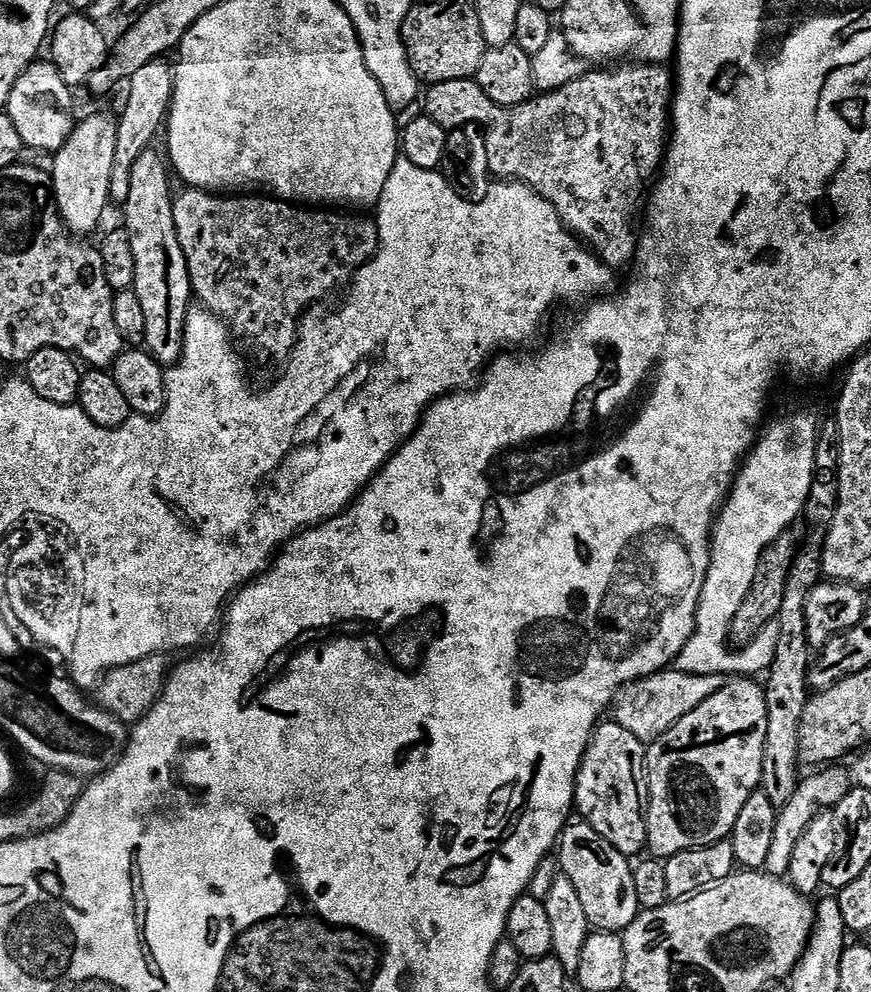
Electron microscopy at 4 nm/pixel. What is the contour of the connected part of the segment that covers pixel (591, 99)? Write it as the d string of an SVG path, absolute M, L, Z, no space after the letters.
M647 62L637 65L637 68L620 68L617 72L585 71L583 76L566 82L566 86L554 92L533 95L524 104L509 108L490 102L475 79L438 82L431 85L423 97L424 115L449 130L481 124L485 138L492 143L485 146L484 152L488 155L488 168L496 178L530 186L551 202L569 232L605 264L628 266L633 263L638 243L636 211L642 208L644 183L657 175L670 143L670 109L674 99L674 76L669 69L667 72L667 67Z

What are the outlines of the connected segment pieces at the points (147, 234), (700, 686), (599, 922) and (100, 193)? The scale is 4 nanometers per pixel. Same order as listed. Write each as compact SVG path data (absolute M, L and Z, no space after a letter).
M155 147L147 148L138 154L138 162L130 170L130 194L126 194L126 202L122 206L124 220L122 226L130 234L130 247L134 249L134 282L132 288L138 294L138 303L142 306L146 318L146 338L143 347L162 366L175 365L181 359L184 345L184 327L186 318L194 304L190 270L186 262L186 254L182 254L182 242L178 242L178 226L174 226L174 187L168 181L170 164L163 155L156 153Z
M675 670L655 672L620 689L614 701L615 723L630 730L630 734L634 734L634 738L641 740L645 746L653 744L662 738L662 734L666 734L666 730L682 722L690 710L702 706L702 702L706 702L706 698L710 698L710 694L718 691L725 682L723 675L686 674Z
M583 822L565 824L558 841L558 859L561 873L570 878L570 882L574 882L574 890L582 901L583 908L586 909L588 923L595 931L623 934L632 925L634 918L640 915L642 909L638 902L638 893L634 890L633 861L618 850L614 850L614 846L610 846L610 842L606 842L606 838L602 838L602 834L594 830L594 826Z
M96 112L93 116L81 119L73 128L70 138L51 157L52 190L57 212L64 220L64 226L73 234L92 232L100 224L104 211L110 205L110 174L114 170L114 146L116 145L117 117L108 112Z

